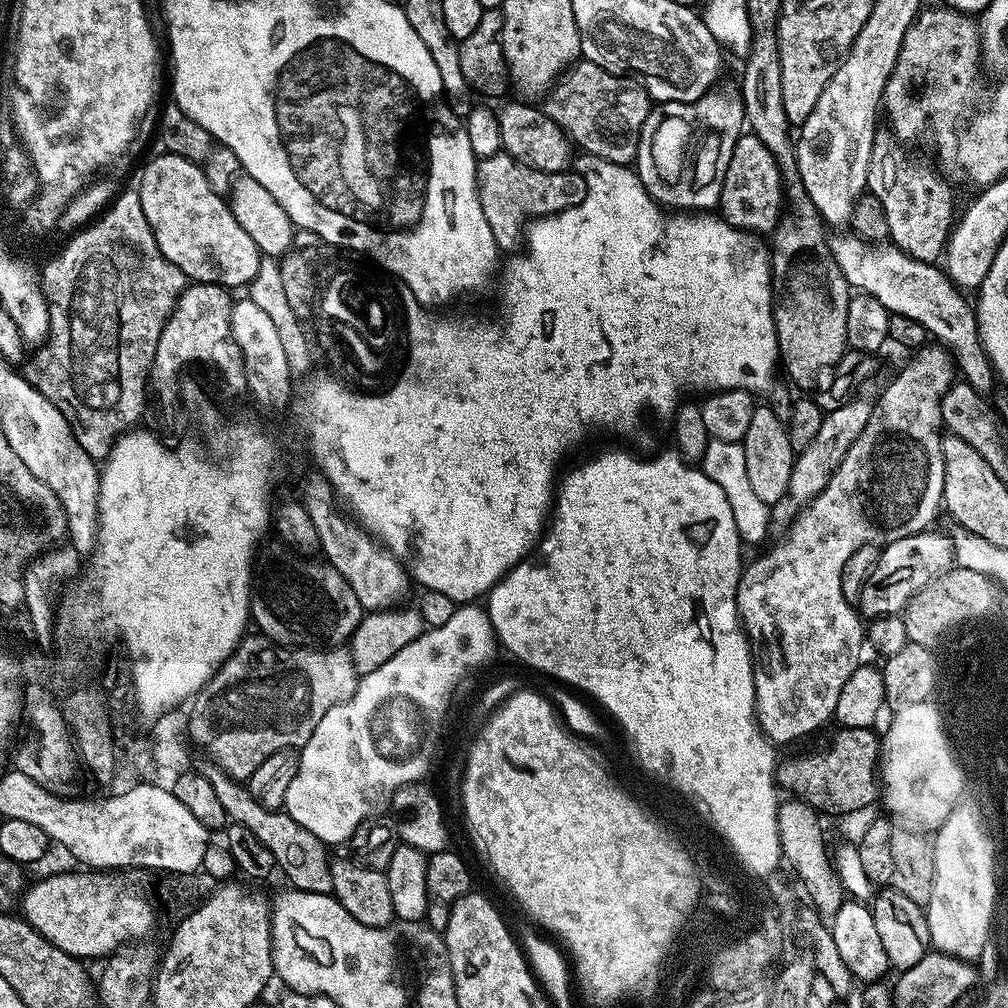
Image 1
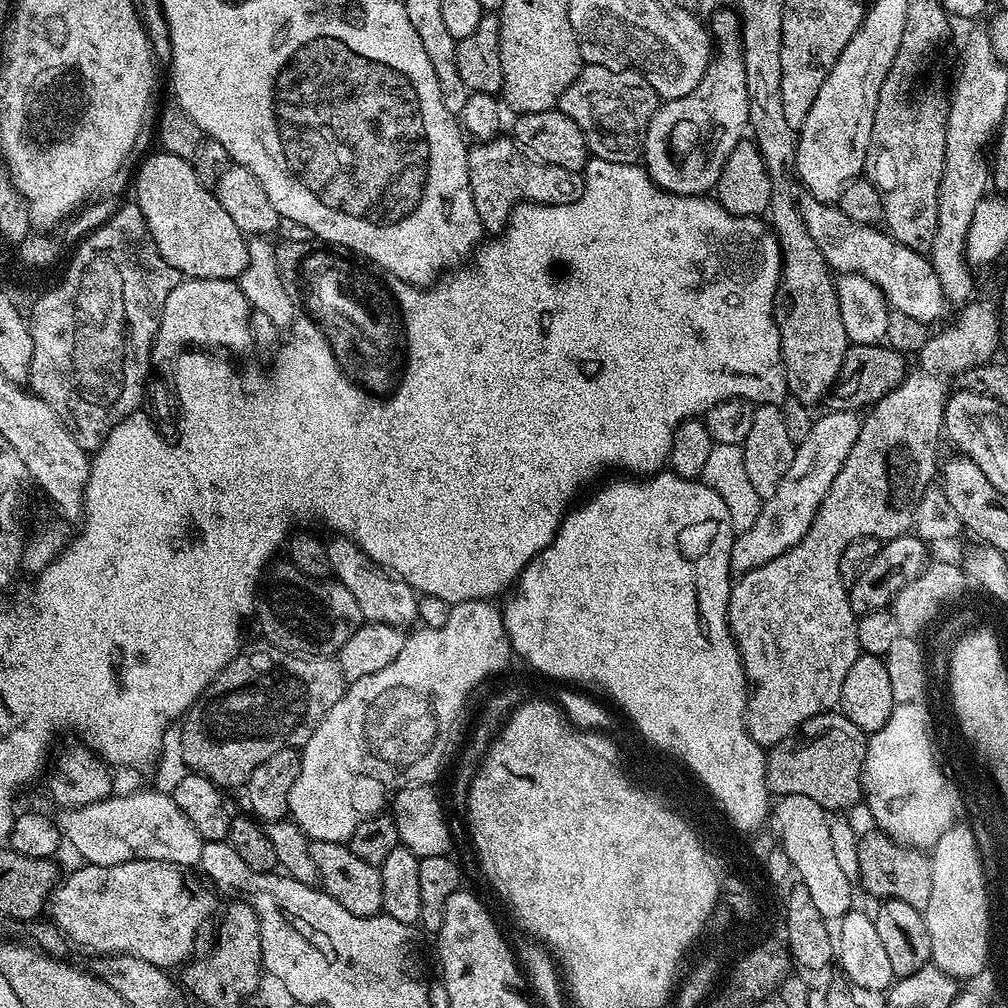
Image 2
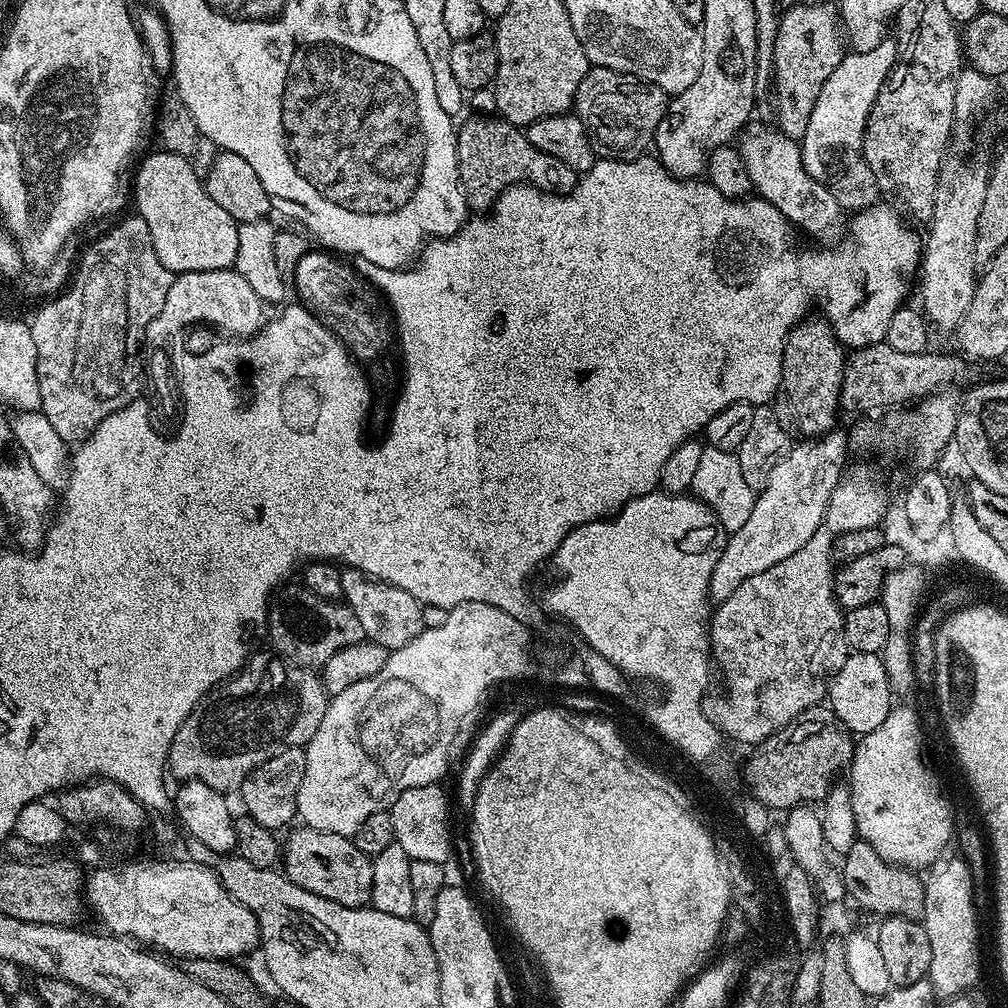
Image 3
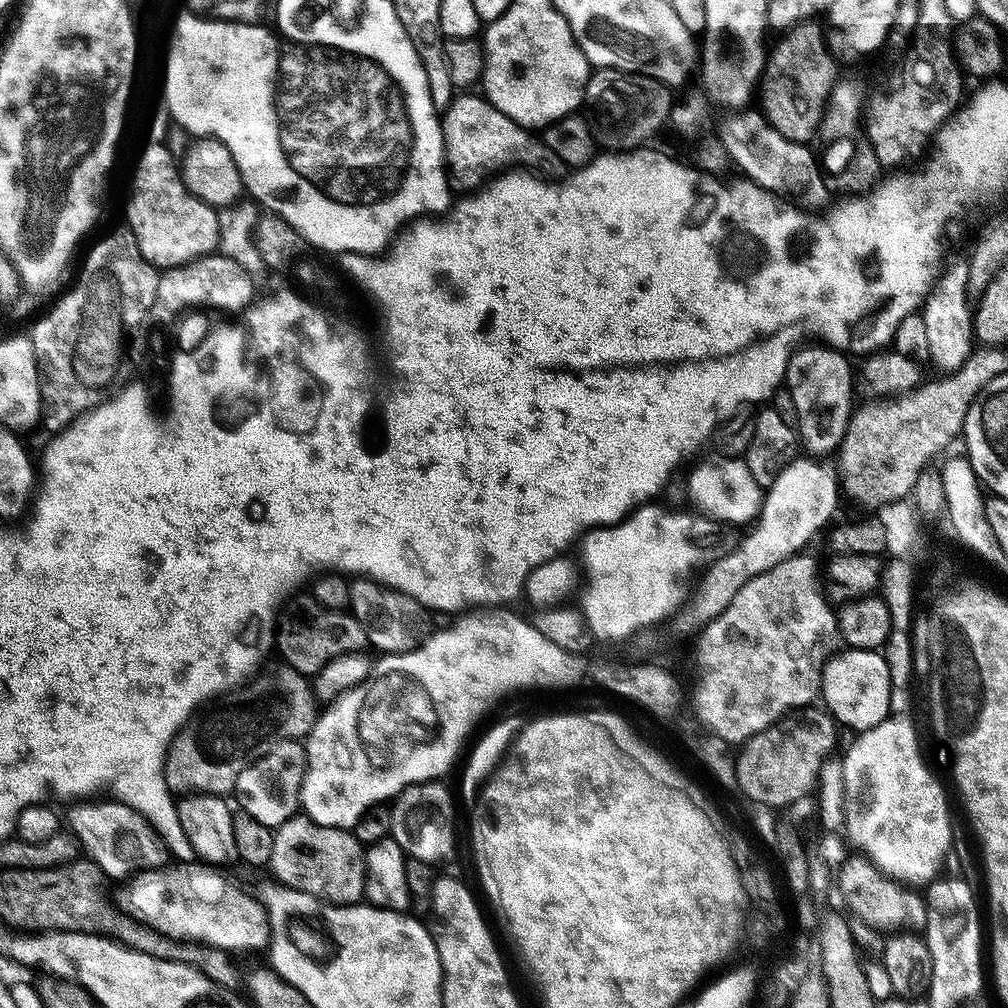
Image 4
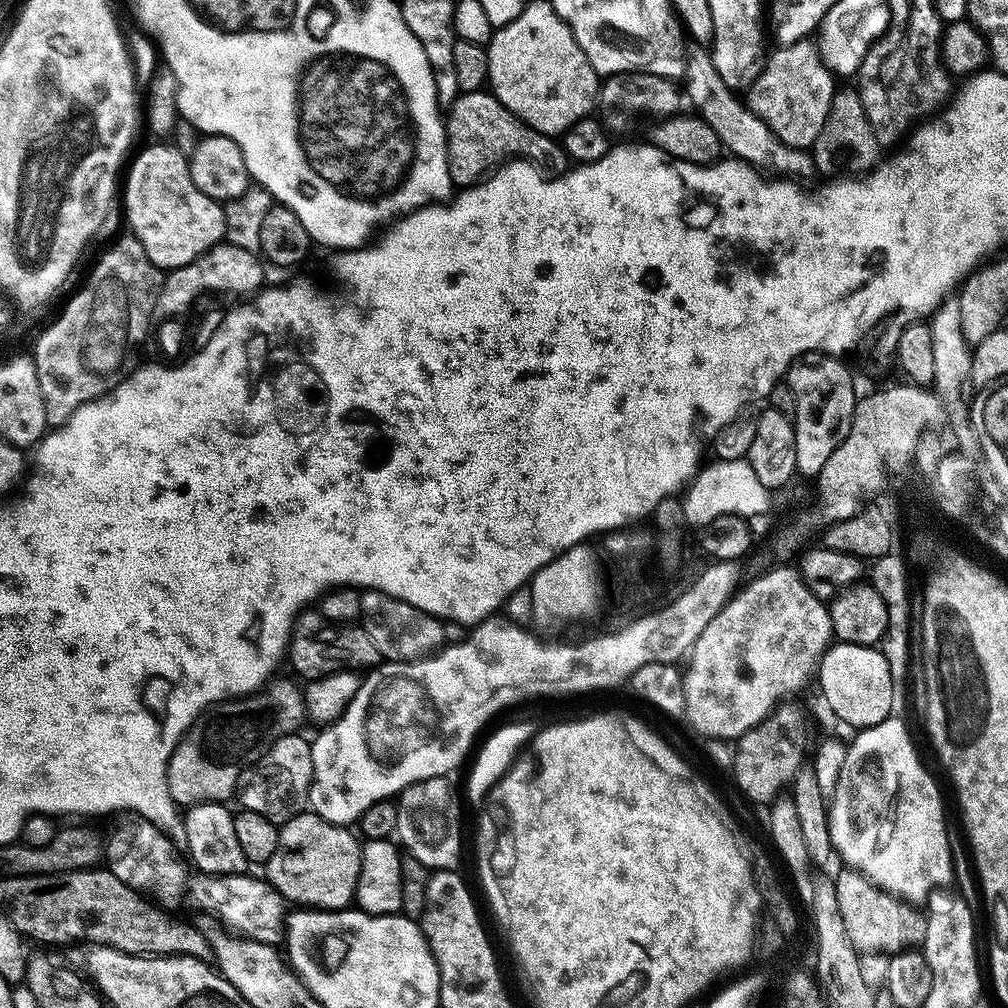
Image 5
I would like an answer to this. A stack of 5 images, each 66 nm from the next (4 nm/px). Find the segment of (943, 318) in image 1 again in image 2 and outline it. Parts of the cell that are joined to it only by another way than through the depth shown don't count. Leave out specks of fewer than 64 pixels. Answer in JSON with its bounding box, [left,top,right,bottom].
[802,198,946,325]

